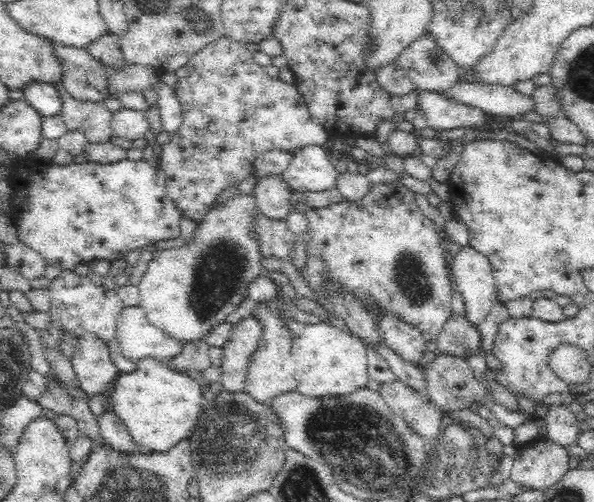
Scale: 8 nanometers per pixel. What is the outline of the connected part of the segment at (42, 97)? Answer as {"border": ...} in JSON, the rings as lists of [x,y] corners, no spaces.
{"border":[[[35,81],[23,91],[24,100],[42,116],[49,117],[61,114],[63,99],[53,84]]]}

